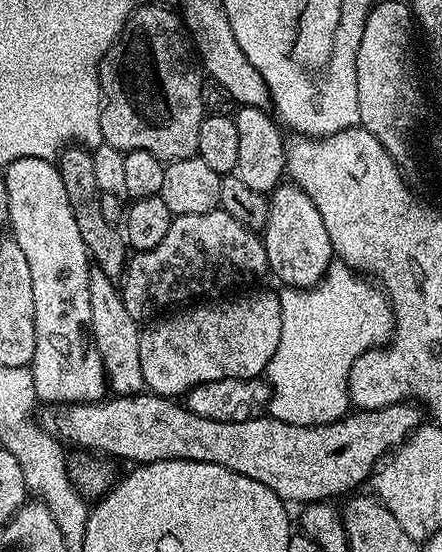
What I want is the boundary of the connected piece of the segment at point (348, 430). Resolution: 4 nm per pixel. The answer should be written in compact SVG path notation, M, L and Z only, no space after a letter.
M151 393L139 395L117 395L105 398L98 403L73 403L59 409L48 409L42 415L44 430L59 437L65 444L73 443L76 447L96 446L105 456L113 455L116 459L129 459L129 464L153 463L159 459L189 459L199 463L222 465L242 473L270 489L285 504L303 505L331 500L332 495L344 495L355 492L360 482L373 474L374 468L389 453L400 447L411 437L413 431L421 426L422 411L415 402L405 401L386 405L382 409L362 411L353 410L333 423L323 423L317 427L290 425L271 417L261 417L242 421L241 423L223 423L210 417L198 417L198 413L189 411L187 406L180 407L175 398Z

